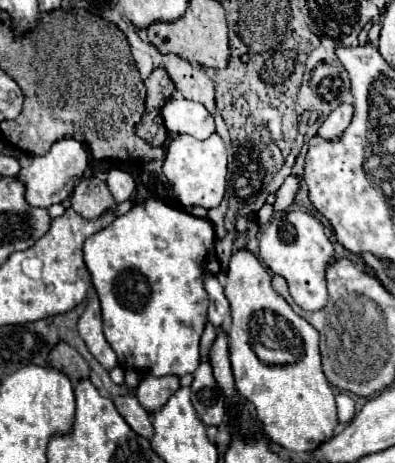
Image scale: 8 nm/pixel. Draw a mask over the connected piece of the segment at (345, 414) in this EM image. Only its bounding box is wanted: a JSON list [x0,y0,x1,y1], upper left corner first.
[336,393,354,423]

